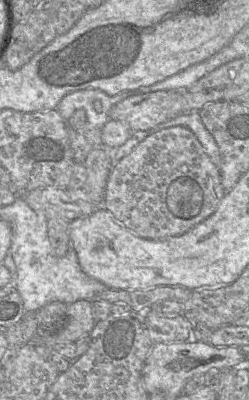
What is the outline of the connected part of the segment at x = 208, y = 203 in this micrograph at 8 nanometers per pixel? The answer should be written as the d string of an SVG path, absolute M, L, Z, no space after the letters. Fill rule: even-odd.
M175 126L149 135L129 155L114 162L103 207L135 235L159 240L184 234L207 219L225 194L218 167L194 133Z

